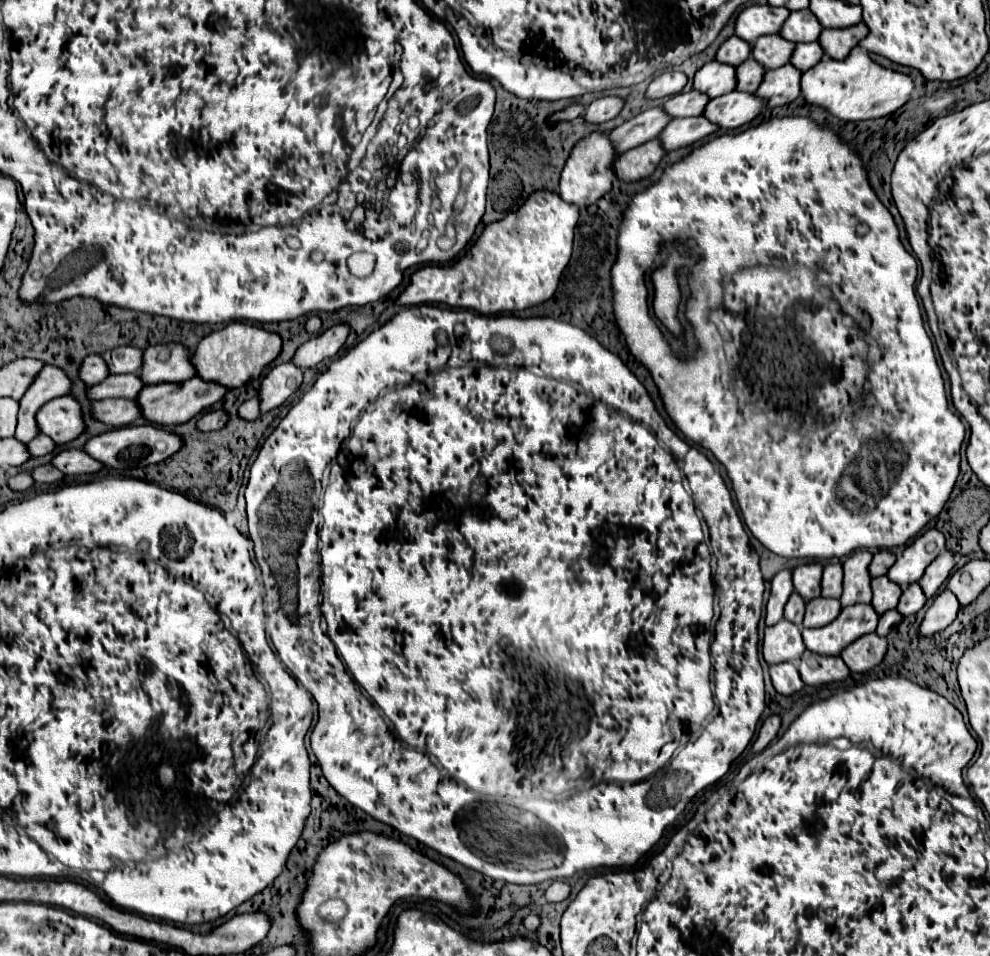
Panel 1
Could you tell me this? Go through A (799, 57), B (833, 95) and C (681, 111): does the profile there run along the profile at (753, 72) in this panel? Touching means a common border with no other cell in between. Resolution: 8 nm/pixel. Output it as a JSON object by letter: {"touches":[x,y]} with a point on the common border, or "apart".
{"A":"apart","B":"apart","C":"apart"}

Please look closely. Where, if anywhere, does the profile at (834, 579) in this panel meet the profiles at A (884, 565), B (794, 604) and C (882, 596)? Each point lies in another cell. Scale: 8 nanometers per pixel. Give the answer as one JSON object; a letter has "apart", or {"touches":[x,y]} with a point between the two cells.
{"A":"apart","B":"apart","C":"apart"}

